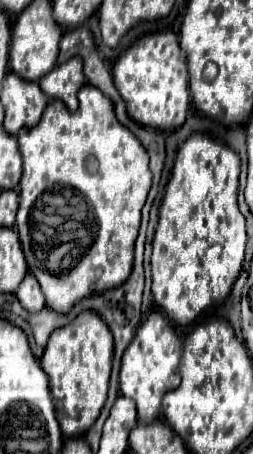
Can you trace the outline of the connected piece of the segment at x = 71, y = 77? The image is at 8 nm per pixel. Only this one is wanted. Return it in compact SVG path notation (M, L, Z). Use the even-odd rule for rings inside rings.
M74 57L62 65L56 65L38 85L48 97L60 99L68 107L68 111L74 111L78 107L76 93L84 83L86 77L82 73L82 59Z

